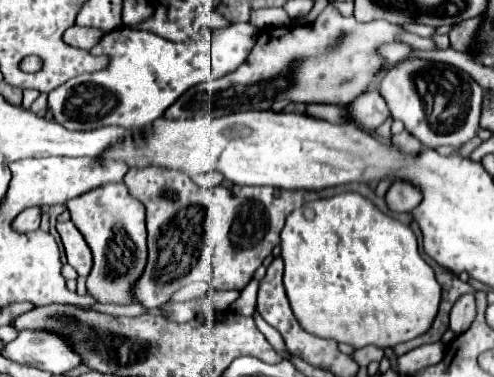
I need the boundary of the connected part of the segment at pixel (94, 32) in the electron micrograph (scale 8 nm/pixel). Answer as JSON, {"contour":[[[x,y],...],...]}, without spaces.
{"contour":[[[71,26],[71,28],[65,32],[63,40],[65,40],[67,44],[77,46],[77,48],[91,50],[91,48],[93,48],[93,44],[97,44],[97,40],[101,40],[101,36],[103,36],[103,30],[99,30],[99,28]]]}

